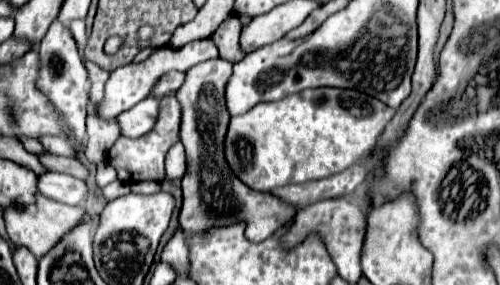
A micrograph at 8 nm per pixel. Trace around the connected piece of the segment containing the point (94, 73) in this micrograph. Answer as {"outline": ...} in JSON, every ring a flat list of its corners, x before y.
{"outline":[[91,61,87,63,87,71,89,71,89,79,91,79,91,105,95,107,103,99,103,87,109,79,109,73]]}

